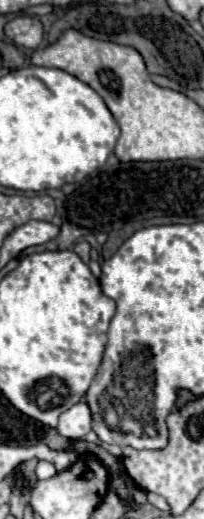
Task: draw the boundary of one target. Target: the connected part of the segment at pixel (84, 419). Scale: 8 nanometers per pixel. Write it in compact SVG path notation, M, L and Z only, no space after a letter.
M80 402L60 414L60 422L56 428L64 438L84 438L92 430L90 424L92 424L90 408L86 402Z

